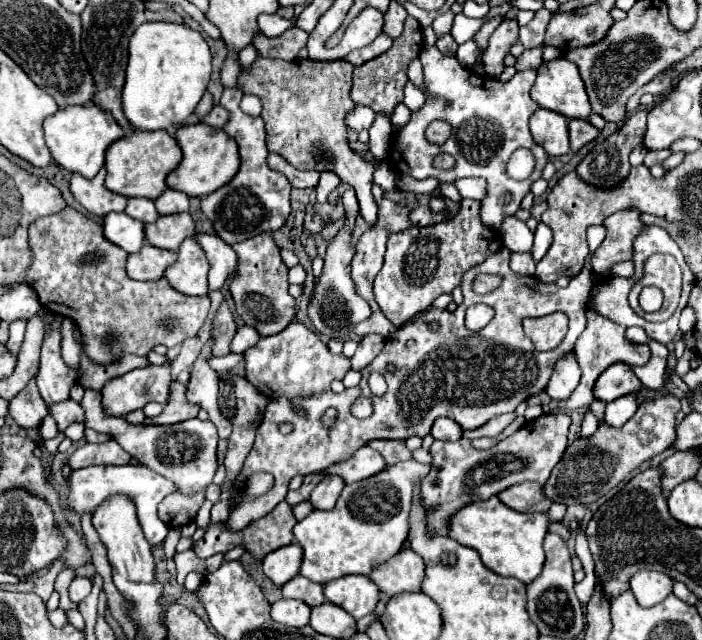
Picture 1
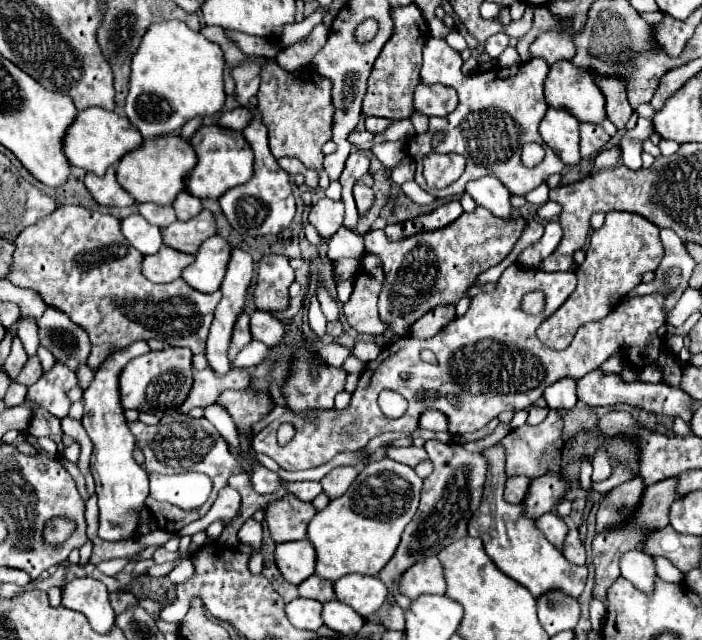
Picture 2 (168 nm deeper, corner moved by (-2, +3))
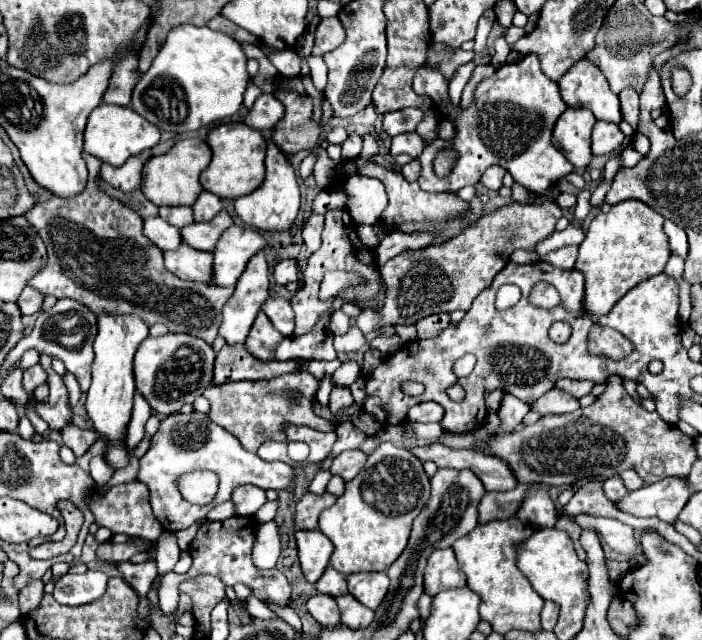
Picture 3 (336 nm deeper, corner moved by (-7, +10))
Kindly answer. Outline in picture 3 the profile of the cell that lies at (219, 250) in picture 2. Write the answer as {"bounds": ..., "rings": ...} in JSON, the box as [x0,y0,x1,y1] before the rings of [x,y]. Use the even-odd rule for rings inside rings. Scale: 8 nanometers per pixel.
{"bounds":[213,225,267,287],"rings":[[[239,225],[227,229],[227,233],[223,233],[223,237],[219,239],[213,251],[215,257],[213,285],[217,283],[223,287],[235,287],[249,259],[265,247],[267,241],[255,229],[247,229]]]}

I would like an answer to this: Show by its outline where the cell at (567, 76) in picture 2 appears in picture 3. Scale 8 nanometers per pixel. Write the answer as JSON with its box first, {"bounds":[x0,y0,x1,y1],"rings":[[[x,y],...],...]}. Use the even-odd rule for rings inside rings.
{"bounds":[559,59,621,123],"rings":[[[581,59],[559,81],[561,97],[567,107],[591,109],[597,119],[621,123],[619,97],[609,89],[605,75],[591,61]]]}

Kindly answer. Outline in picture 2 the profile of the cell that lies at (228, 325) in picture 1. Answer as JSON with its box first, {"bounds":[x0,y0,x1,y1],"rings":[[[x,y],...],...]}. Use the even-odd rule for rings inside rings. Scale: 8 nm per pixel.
{"bounds":[228,312,252,360],"rings":[[[242,312],[234,324],[234,332],[232,332],[232,340],[230,340],[230,346],[228,346],[228,358],[234,360],[234,356],[252,340],[250,336],[250,326],[248,326],[248,320],[250,316],[246,312]]]}

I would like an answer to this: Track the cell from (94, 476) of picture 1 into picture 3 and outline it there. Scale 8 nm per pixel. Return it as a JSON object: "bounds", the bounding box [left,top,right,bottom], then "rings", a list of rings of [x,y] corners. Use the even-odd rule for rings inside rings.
{"bounds":[179,471,217,505],"rings":[[[207,471],[187,473],[187,477],[181,477],[179,481],[179,489],[183,489],[183,497],[187,497],[187,501],[207,505],[215,497],[217,477]]]}

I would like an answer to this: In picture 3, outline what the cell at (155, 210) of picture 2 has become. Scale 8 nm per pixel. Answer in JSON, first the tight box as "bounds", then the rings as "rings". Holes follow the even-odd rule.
{"bounds":[159,207,193,229],"rings":[[[159,207],[159,217],[181,229],[181,227],[193,223],[193,209],[191,207],[177,207],[177,209]]]}

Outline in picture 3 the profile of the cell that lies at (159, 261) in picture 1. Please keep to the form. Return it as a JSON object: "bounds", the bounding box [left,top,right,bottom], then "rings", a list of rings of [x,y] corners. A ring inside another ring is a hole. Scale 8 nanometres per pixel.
{"bounds":[165,243,213,283],"rings":[[[185,243],[179,249],[165,253],[165,265],[171,273],[187,281],[211,283],[213,279],[213,253],[191,249]]]}

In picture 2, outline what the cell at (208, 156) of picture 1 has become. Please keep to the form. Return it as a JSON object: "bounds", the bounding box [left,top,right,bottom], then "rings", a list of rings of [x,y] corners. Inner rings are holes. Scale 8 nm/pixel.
{"bounds":[186,126,252,198],"rings":[[[202,126],[188,142],[192,144],[198,162],[188,174],[186,188],[196,198],[220,198],[228,188],[250,180],[252,150],[240,132],[222,126]]]}

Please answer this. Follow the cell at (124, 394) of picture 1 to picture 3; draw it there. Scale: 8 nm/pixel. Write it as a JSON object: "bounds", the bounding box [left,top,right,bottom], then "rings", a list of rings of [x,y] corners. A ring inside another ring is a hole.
{"bounds":[135,333,213,413],"rings":[[[165,333],[161,337],[147,337],[135,353],[135,383],[137,391],[147,399],[157,413],[177,413],[185,403],[193,403],[213,381],[213,347],[187,333]]]}

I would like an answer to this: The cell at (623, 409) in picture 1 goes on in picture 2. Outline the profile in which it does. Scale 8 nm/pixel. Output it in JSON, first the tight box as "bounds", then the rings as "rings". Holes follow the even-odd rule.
{"bounds":[592,448,610,480],"rings":[[[598,448],[594,454],[594,474],[592,480],[604,480],[610,476],[610,460],[608,460],[608,452],[604,448]]]}

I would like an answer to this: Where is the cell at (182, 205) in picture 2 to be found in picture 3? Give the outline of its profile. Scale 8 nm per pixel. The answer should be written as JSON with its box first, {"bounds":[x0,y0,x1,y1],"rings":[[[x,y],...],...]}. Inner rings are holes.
{"bounds":[193,191,223,221],"rings":[[[203,191],[197,199],[197,203],[193,205],[195,221],[211,221],[221,209],[223,209],[221,199],[209,191]]]}

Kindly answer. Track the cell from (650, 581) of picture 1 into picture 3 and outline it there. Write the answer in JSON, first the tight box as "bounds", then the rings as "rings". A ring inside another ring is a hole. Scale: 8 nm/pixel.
{"bounds":[573,515,637,555],"rings":[[[575,515],[573,521],[581,527],[581,529],[591,529],[597,535],[601,535],[605,539],[605,543],[619,551],[619,553],[627,553],[633,555],[637,549],[637,539],[633,535],[633,529],[617,519],[609,519],[609,517],[595,517],[595,515]]]}

